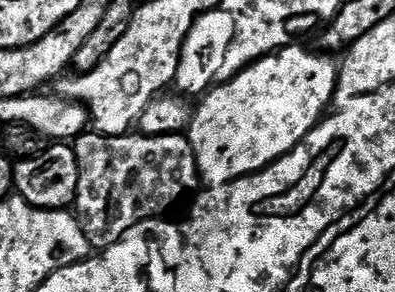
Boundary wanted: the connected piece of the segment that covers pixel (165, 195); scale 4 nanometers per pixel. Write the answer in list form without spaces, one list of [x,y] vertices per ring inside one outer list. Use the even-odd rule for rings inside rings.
[[[88,131],[83,136],[76,137],[73,142],[79,168],[73,213],[78,217],[81,231],[85,231],[85,239],[92,250],[107,249],[120,241],[125,231],[137,227],[137,223],[158,218],[162,209],[171,209],[178,201],[186,202],[200,188],[201,178],[195,162],[195,152],[190,140],[183,133],[156,137],[138,136],[106,137],[104,133]]]

